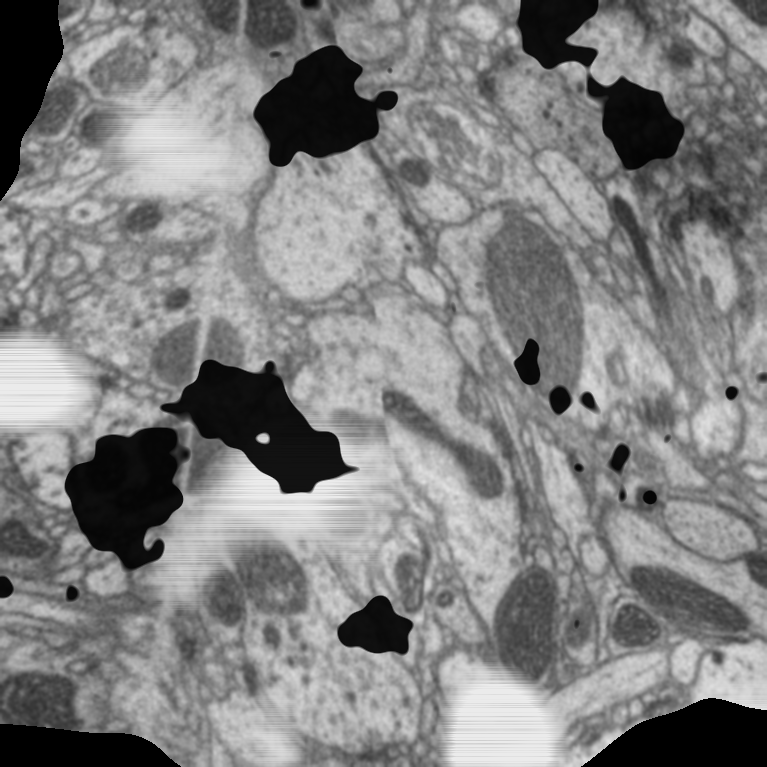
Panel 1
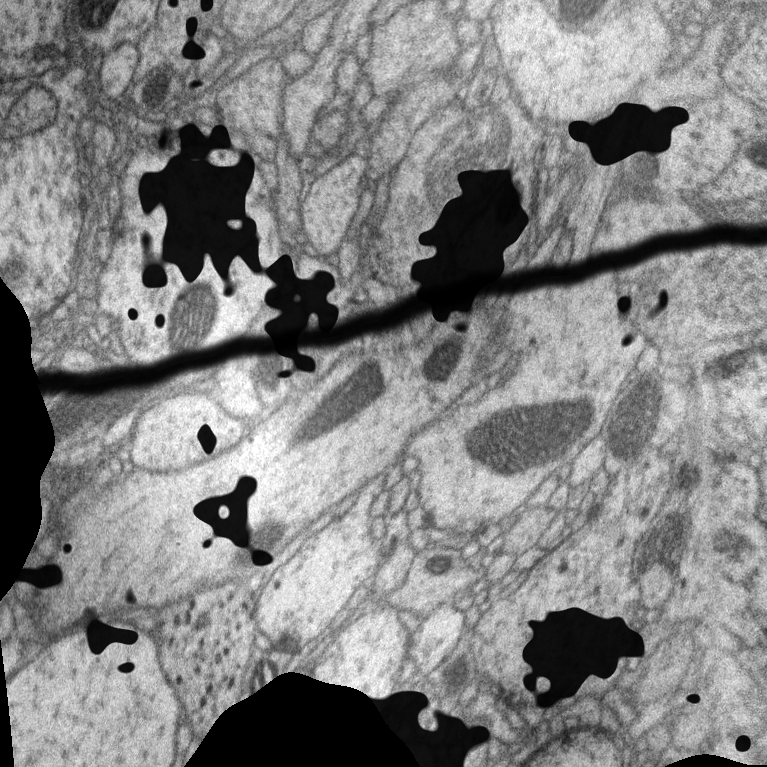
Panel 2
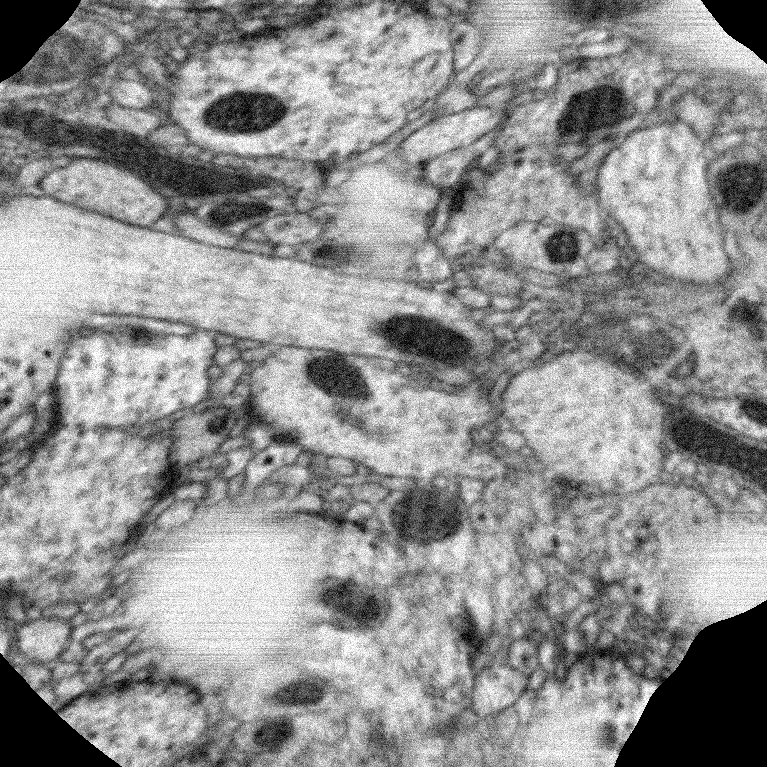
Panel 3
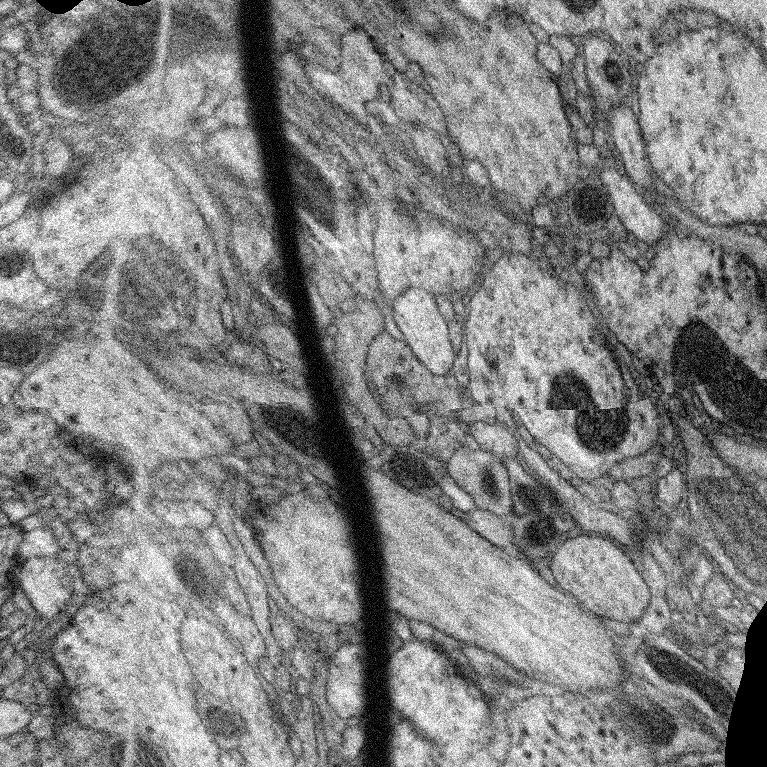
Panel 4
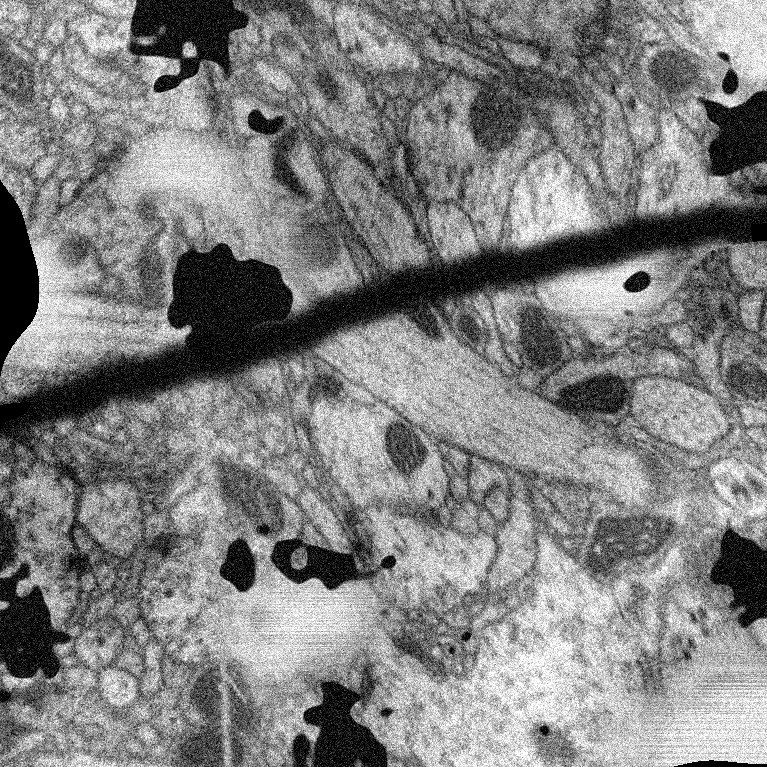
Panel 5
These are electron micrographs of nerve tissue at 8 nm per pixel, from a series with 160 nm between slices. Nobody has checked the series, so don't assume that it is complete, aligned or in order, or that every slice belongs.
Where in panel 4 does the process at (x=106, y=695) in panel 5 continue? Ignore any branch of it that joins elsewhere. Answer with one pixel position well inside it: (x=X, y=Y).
(x=5, y=717)

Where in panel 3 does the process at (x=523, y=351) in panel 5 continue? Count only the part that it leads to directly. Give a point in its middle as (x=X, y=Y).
(x=289, y=229)

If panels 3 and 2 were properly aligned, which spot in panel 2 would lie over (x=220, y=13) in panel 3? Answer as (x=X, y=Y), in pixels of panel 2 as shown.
(x=91, y=273)

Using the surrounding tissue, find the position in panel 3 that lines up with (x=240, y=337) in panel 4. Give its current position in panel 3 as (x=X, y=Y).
(x=557, y=318)

